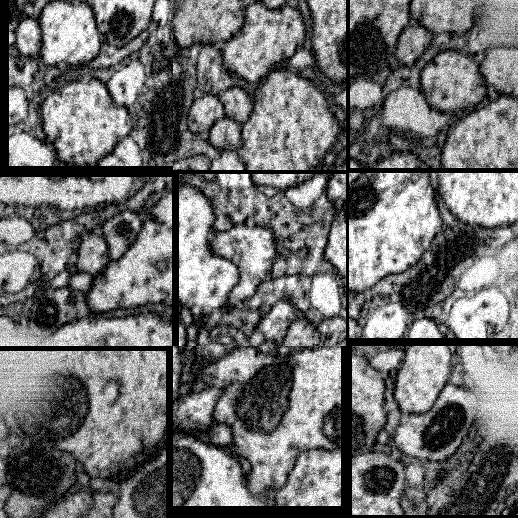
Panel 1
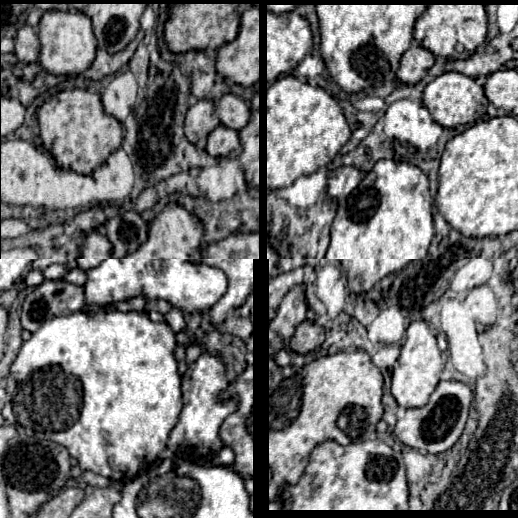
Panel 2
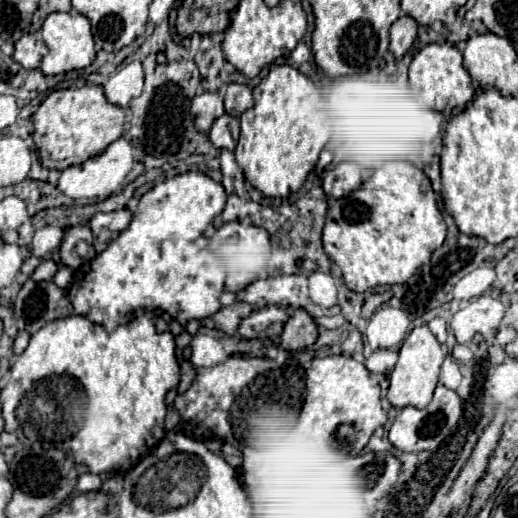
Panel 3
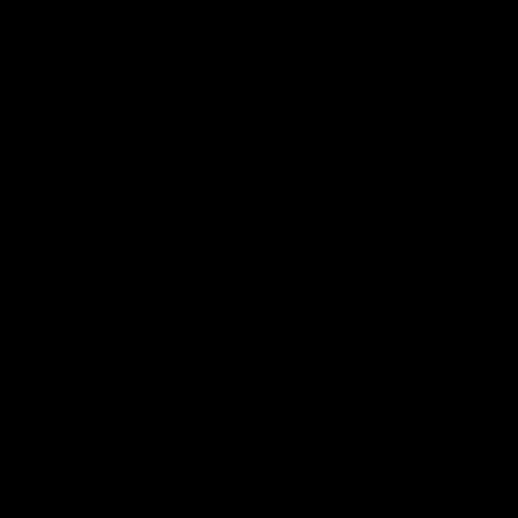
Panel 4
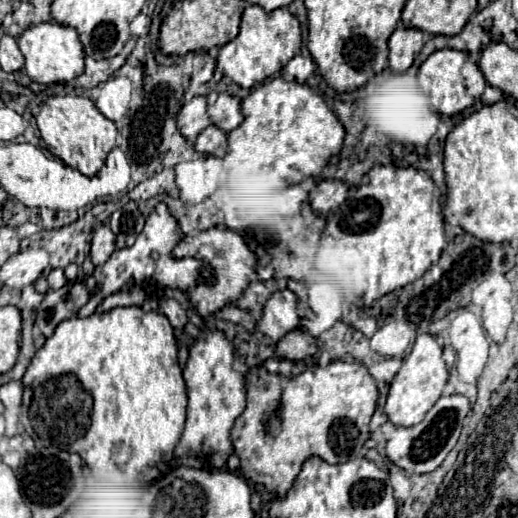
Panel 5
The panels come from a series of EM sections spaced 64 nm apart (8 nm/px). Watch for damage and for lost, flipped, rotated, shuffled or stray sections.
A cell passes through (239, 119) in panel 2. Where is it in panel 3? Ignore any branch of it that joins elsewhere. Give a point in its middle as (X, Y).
(238, 97)

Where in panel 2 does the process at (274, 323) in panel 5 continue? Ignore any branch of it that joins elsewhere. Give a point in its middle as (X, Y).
(294, 309)

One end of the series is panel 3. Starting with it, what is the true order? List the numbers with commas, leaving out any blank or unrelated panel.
3, 1, 2, 5

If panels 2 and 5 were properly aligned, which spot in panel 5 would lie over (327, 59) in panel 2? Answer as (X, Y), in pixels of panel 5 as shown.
(316, 53)

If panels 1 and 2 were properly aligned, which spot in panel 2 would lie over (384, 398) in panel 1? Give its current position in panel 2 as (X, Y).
(383, 391)

